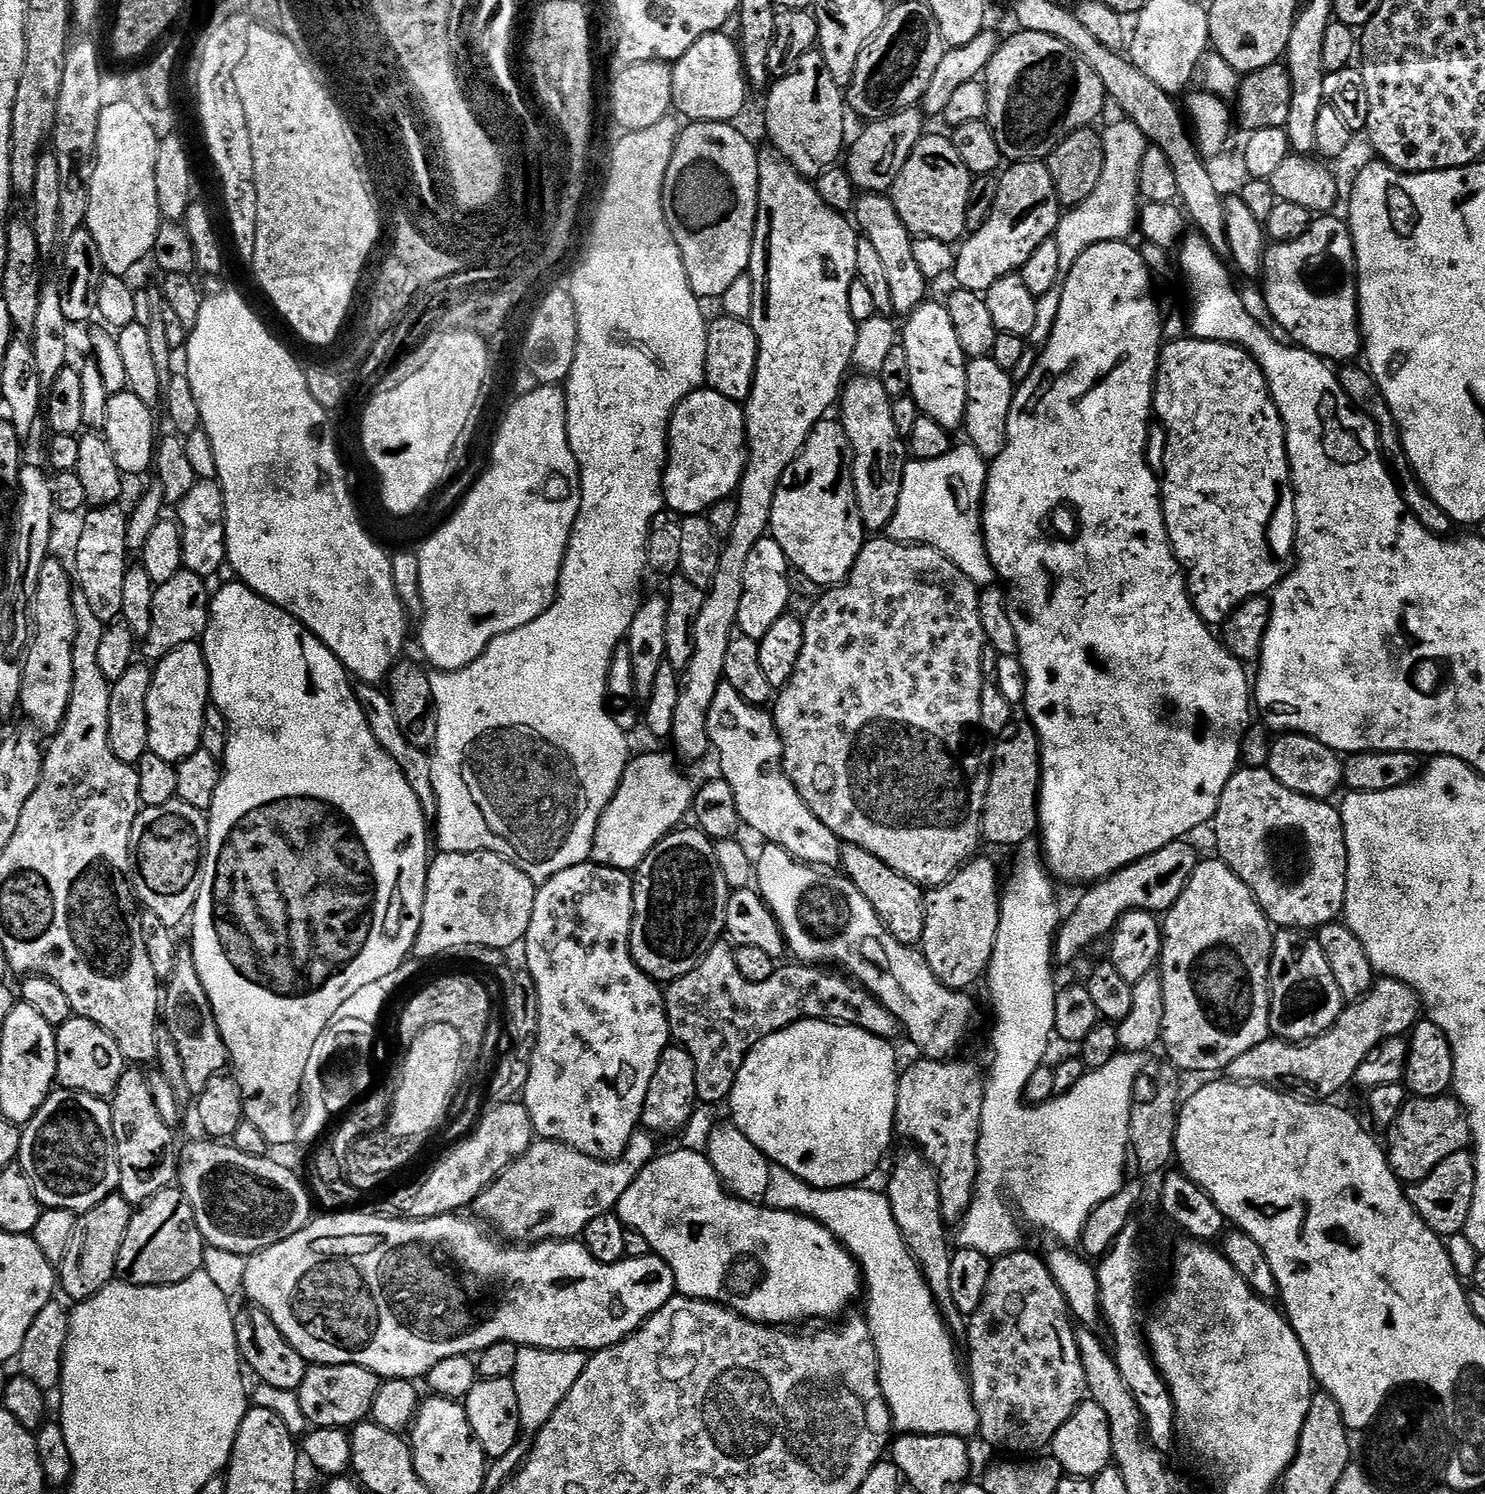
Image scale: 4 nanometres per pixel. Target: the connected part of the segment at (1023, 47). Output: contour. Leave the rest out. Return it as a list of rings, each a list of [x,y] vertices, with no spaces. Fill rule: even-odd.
[[[1016,30],[1009,40],[1005,39],[988,63],[986,87],[986,119],[994,130],[994,138],[998,138],[1001,157],[1008,162],[1043,161],[1060,143],[1070,138],[1070,134],[1079,128],[1095,125],[1095,120],[1106,105],[1106,93],[1098,74],[1094,74],[1087,62],[1077,52],[1070,50],[1070,46],[1066,46],[1066,42],[1058,42],[1058,38],[1050,38],[1050,34]]]

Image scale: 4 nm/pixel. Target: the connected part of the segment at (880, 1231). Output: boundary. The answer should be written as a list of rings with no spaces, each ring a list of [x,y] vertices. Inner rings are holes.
[[[773,1166],[770,1170],[770,1178],[768,1179],[768,1185],[766,1186],[766,1194],[763,1198],[763,1203],[767,1205],[767,1207],[773,1208],[774,1210],[782,1210],[783,1212],[798,1212],[801,1216],[809,1216],[810,1219],[816,1220],[822,1225],[826,1230],[830,1230],[830,1234],[834,1234],[837,1240],[840,1241],[841,1244],[844,1245],[845,1248],[848,1249],[848,1253],[852,1257],[855,1258],[857,1264],[860,1265],[860,1270],[862,1273],[862,1284],[866,1289],[866,1296],[868,1292],[868,1312],[866,1311],[866,1319],[868,1321],[868,1328],[872,1332],[872,1341],[874,1342],[874,1346],[876,1347],[876,1353],[878,1354],[878,1362],[880,1363],[880,1385],[882,1386],[882,1394],[886,1398],[886,1402],[888,1403],[888,1409],[890,1410],[890,1414],[892,1415],[892,1423],[894,1425],[895,1431],[900,1434],[911,1434],[914,1436],[963,1436],[965,1438],[972,1438],[977,1435],[980,1423],[978,1422],[978,1414],[976,1413],[976,1407],[974,1406],[974,1402],[972,1401],[972,1389],[970,1387],[969,1381],[966,1379],[965,1369],[962,1367],[961,1361],[960,1364],[956,1361],[956,1348],[952,1345],[952,1340],[954,1340],[953,1333],[948,1331],[948,1326],[944,1322],[943,1316],[940,1314],[939,1308],[936,1306],[936,1300],[932,1296],[932,1291],[930,1290],[930,1286],[925,1282],[924,1275],[920,1273],[920,1267],[916,1265],[916,1259],[910,1254],[910,1250],[906,1246],[906,1242],[902,1238],[902,1234],[898,1230],[898,1222],[894,1222],[894,1214],[890,1210],[890,1202],[888,1201],[887,1195],[883,1191],[875,1192],[872,1188],[864,1188],[868,1186],[853,1186],[850,1188],[813,1188],[811,1184],[807,1184],[802,1178],[798,1178],[794,1174],[790,1174],[790,1170],[786,1170],[785,1168],[778,1168]]]

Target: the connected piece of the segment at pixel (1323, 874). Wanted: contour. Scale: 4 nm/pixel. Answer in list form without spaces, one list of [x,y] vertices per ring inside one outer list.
[[[1241,767],[1226,782],[1222,790],[1222,798],[1218,802],[1218,810],[1214,817],[1216,824],[1216,848],[1219,859],[1227,864],[1234,874],[1238,874],[1240,881],[1245,884],[1252,896],[1258,902],[1258,906],[1263,910],[1264,915],[1277,929],[1280,930],[1318,930],[1322,926],[1333,923],[1344,911],[1344,895],[1346,894],[1346,870],[1348,869],[1348,859],[1346,858],[1346,846],[1344,842],[1344,831],[1340,821],[1340,813],[1331,803],[1314,800],[1302,794],[1295,793],[1294,790],[1287,789],[1282,783],[1276,781],[1267,768],[1245,768]]]

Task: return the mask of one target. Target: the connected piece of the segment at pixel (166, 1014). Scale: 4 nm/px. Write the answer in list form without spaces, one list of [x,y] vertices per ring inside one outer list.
[[[184,946],[177,951],[176,965],[163,985],[162,1027],[174,1038],[174,1045],[182,1058],[186,1085],[192,1091],[193,1097],[200,1096],[210,1083],[210,1078],[221,1075],[229,1067],[230,1061],[228,1047],[220,1033],[210,998],[206,994],[206,986],[202,986],[202,978],[198,978],[191,947]]]

